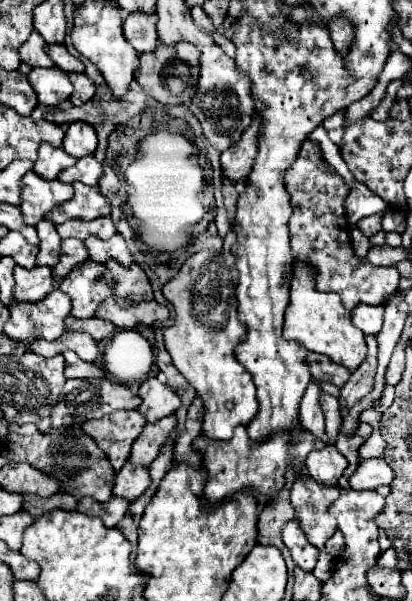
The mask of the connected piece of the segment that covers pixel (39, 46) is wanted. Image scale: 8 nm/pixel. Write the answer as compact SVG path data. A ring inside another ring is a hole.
M33 31L31 37L19 47L19 55L21 61L31 67L53 67L49 55L45 53L45 41L37 31Z

